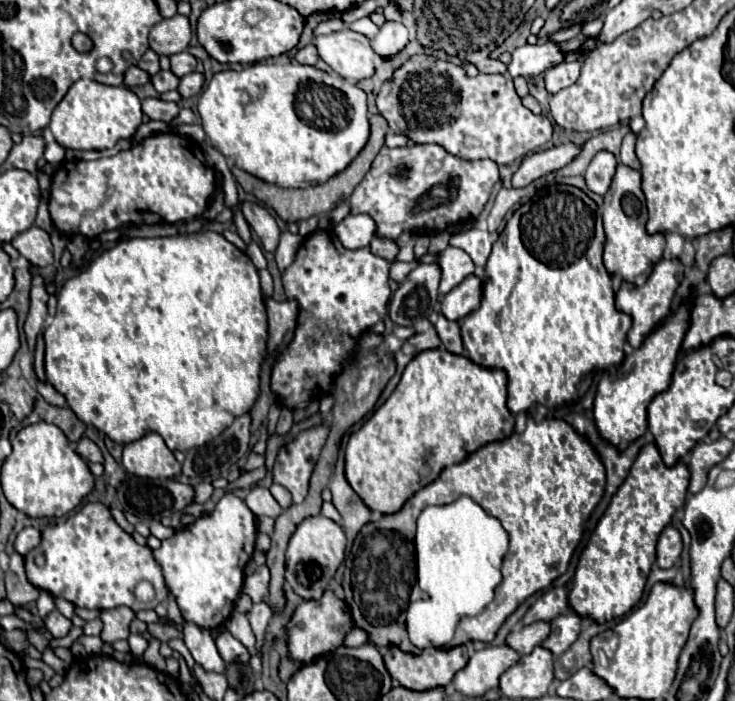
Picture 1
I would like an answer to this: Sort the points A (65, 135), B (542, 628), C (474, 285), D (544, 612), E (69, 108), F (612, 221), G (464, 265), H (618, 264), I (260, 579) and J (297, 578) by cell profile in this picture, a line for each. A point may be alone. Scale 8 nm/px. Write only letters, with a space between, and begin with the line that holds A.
A E
B
C
D
F H
G
I
J

